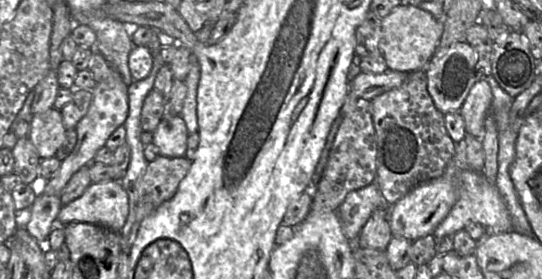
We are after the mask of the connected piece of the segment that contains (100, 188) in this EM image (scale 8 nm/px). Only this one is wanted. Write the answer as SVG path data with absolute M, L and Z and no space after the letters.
M120 181L91 183L80 197L60 208L55 226L86 222L118 232L128 213L128 195Z

